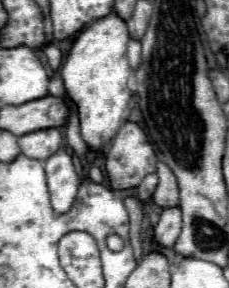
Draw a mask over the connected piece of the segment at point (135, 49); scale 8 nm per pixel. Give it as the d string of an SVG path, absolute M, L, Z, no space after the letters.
M135 39L129 41L129 47L127 47L127 59L129 59L131 67L137 69L139 61L141 61L141 43L139 43L139 41L135 41Z

